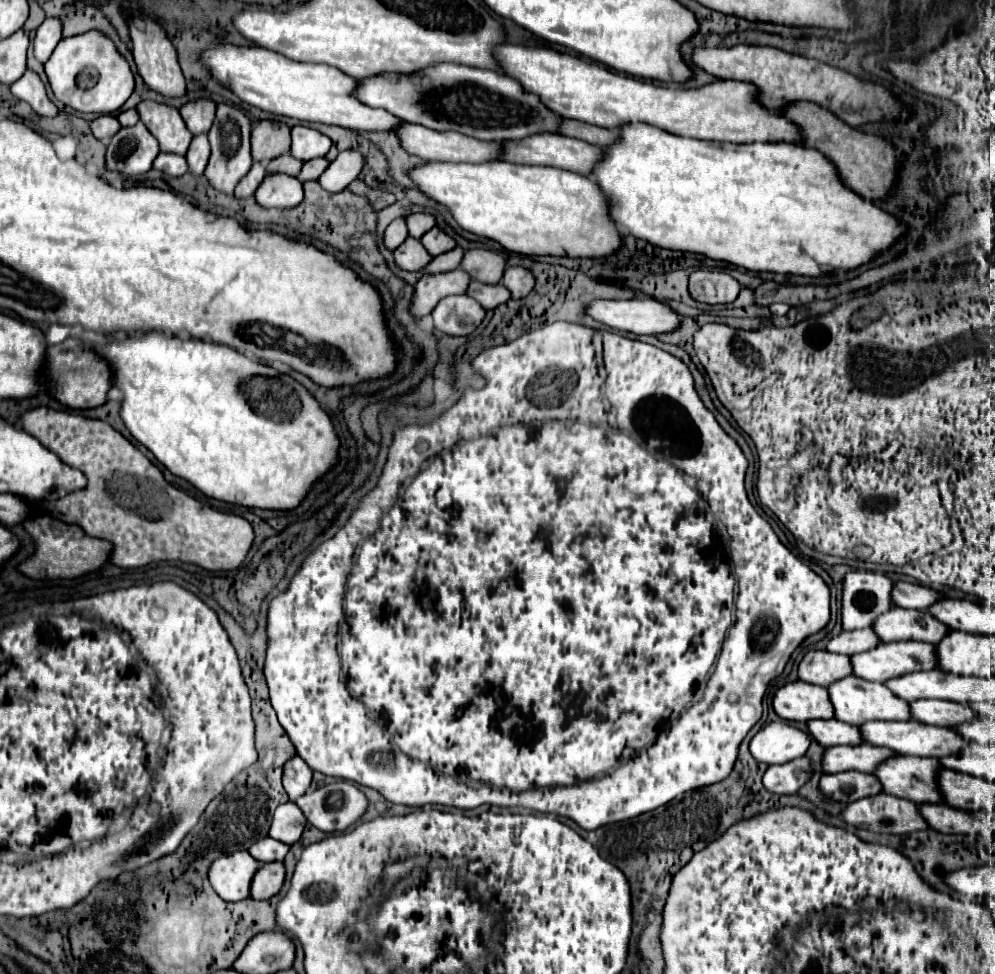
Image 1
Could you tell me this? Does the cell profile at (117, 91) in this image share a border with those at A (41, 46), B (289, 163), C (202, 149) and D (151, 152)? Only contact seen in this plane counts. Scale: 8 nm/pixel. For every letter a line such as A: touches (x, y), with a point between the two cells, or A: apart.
A: touches (53, 50)
B: apart
C: apart
D: apart

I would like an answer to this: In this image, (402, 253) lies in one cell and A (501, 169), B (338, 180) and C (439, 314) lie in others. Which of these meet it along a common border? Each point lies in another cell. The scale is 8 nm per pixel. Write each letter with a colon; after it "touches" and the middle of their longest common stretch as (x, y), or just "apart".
A: apart
B: apart
C: apart

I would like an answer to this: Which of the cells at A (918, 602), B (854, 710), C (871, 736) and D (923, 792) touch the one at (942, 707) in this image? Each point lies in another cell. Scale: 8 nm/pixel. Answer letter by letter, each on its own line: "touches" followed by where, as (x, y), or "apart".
A: apart
B: touches (909, 710)
C: touches (930, 724)
D: apart

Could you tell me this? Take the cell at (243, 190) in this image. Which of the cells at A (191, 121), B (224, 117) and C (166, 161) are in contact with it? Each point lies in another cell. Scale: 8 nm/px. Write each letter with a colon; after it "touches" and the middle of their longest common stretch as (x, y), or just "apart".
A: apart
B: touches (241, 178)
C: apart

